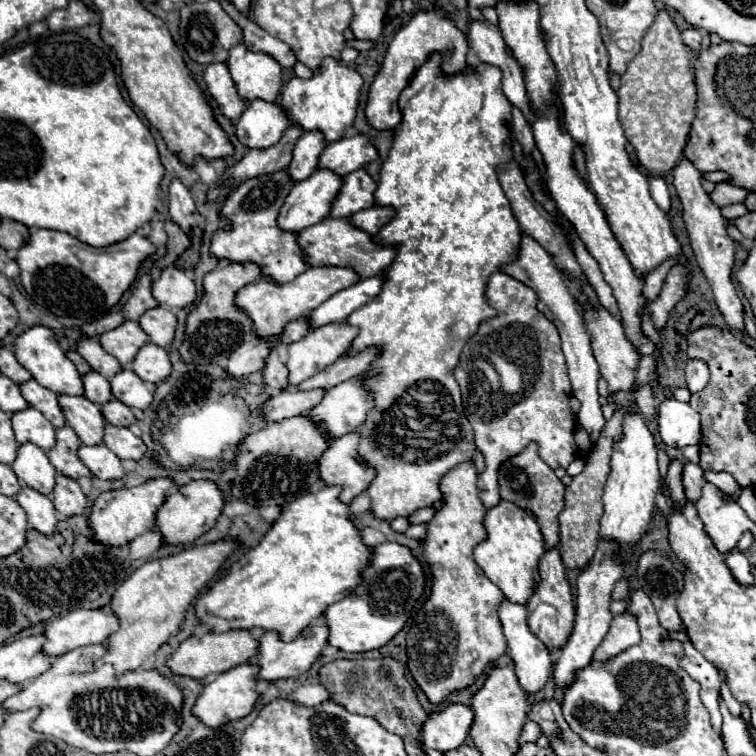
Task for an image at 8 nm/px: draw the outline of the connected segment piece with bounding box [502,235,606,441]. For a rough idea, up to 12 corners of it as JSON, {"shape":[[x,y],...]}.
{"shape":[[528,235],[502,267],[538,293],[538,309],[556,323],[566,355],[578,423],[600,437],[598,363],[552,257]]}

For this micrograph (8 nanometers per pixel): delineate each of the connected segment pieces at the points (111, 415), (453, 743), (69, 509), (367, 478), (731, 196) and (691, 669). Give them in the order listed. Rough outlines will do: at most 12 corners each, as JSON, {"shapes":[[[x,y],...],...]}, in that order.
{"shapes":[[[112,399],[102,405],[110,425],[130,427],[136,415],[130,407]],[[448,703],[428,715],[422,743],[440,753],[466,741],[474,713]],[[56,477],[52,499],[64,517],[82,515],[88,507],[74,479]],[[360,433],[330,443],[320,459],[326,485],[350,503],[376,471],[358,455]],[[716,183],[708,193],[716,207],[742,203],[750,191]],[[684,643],[680,665],[700,683],[710,723],[720,735],[720,675],[706,657]]]}

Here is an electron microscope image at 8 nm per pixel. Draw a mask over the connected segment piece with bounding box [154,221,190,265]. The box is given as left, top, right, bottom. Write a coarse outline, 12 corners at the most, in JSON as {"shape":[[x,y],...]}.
{"shape":[[166,221],[168,253],[154,265],[174,265],[190,247],[190,237]]}

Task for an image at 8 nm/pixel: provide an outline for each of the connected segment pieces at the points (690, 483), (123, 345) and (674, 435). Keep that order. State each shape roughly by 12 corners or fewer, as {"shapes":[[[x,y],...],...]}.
{"shapes":[[[684,465],[684,489],[688,501],[696,503],[704,485],[702,469]],[[136,321],[100,337],[124,367],[150,341]],[[676,399],[658,407],[664,445],[698,445],[700,415]]]}

